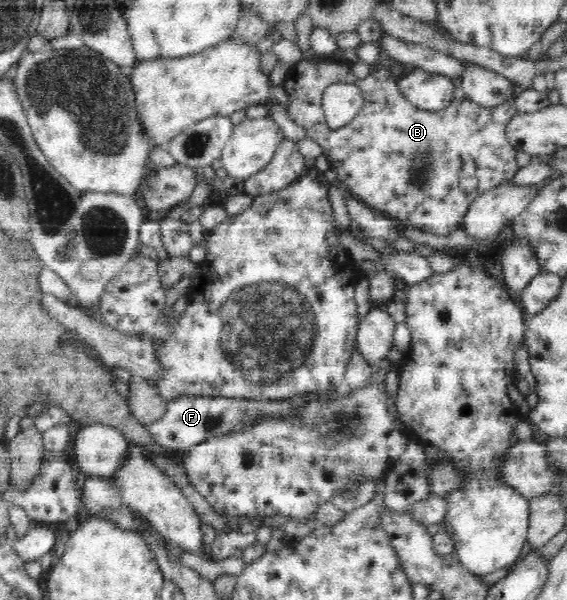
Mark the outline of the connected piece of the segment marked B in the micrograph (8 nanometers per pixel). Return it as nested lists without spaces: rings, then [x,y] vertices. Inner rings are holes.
[[[318,56],[318,59],[314,61],[301,59],[288,69],[286,77],[281,85],[284,87],[288,96],[288,103],[281,106],[281,108],[285,109],[286,113],[291,117],[291,120],[295,121],[297,125],[305,129],[307,136],[311,137],[317,142],[317,144],[319,144],[319,146],[321,146],[323,149],[323,155],[329,159],[330,168],[335,171],[338,176],[337,184],[350,192],[352,196],[359,195],[361,201],[375,211],[384,213],[386,216],[398,219],[403,223],[405,219],[412,219],[412,224],[415,225],[415,228],[421,229],[422,231],[433,233],[438,236],[451,235],[460,228],[464,222],[464,216],[467,214],[468,208],[479,195],[482,195],[483,192],[488,191],[494,186],[510,181],[520,169],[517,165],[517,161],[515,161],[517,160],[517,150],[515,150],[513,145],[509,143],[509,139],[507,139],[506,135],[508,122],[518,113],[514,103],[514,98],[519,93],[522,93],[523,88],[519,85],[514,85],[513,96],[507,98],[505,102],[491,108],[485,108],[467,98],[463,98],[459,101],[454,98],[447,108],[442,108],[437,112],[431,112],[420,109],[413,103],[410,103],[404,95],[401,94],[395,76],[392,76],[386,68],[371,69],[371,72],[365,76],[365,78],[358,78],[353,71],[351,71],[351,62],[347,63],[347,61],[341,61],[341,59],[333,59],[332,56]],[[336,82],[347,82],[357,85],[362,92],[364,102],[358,115],[356,115],[348,124],[333,130],[327,125],[327,121],[325,121],[325,114],[321,108],[321,97],[323,92],[325,92],[325,88]]]

